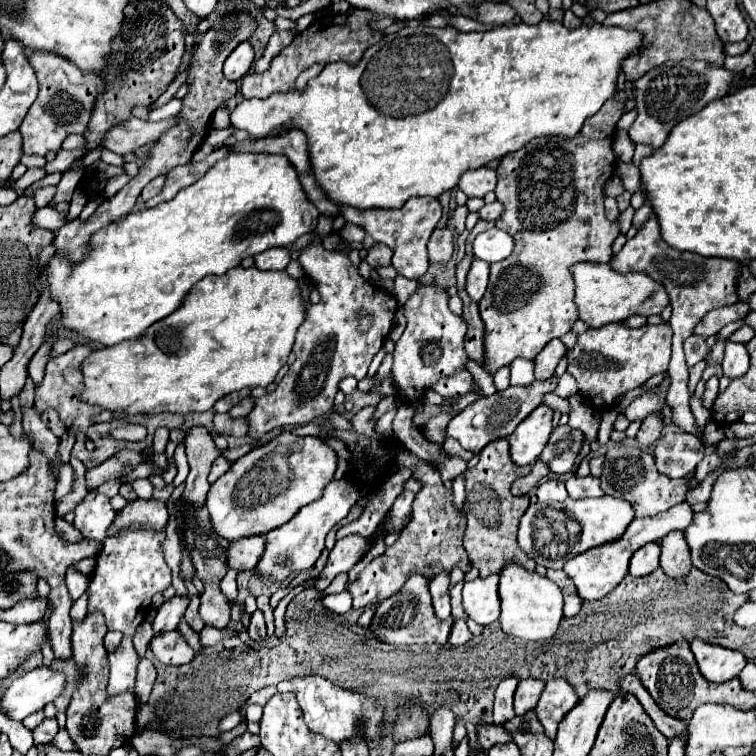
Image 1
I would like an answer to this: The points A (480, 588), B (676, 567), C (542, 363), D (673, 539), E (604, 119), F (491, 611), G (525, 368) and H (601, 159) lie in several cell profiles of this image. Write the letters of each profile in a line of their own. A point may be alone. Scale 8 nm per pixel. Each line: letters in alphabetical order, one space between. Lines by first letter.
A F
B D
C
E H
G

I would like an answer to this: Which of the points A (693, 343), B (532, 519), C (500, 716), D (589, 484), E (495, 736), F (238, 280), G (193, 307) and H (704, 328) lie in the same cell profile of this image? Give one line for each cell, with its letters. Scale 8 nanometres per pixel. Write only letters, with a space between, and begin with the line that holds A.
A
B
C
D
E
F G
H

